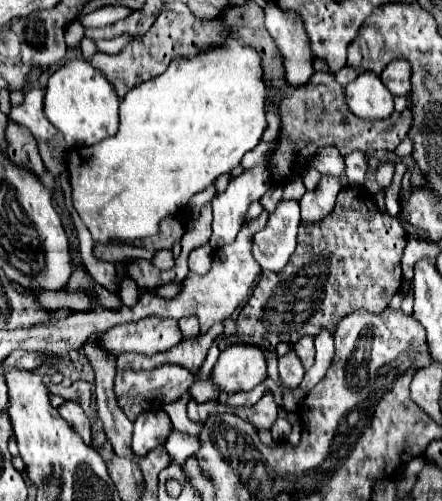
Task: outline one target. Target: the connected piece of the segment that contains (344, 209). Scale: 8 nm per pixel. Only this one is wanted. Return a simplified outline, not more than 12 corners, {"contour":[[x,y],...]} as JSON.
{"contour":[[363,186],[301,224],[219,342],[275,350],[389,306],[399,218]]}

